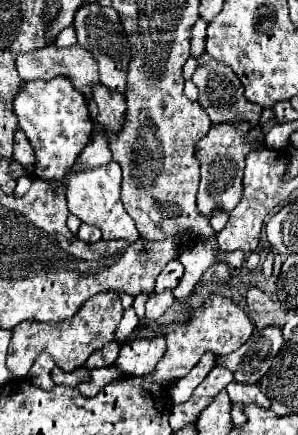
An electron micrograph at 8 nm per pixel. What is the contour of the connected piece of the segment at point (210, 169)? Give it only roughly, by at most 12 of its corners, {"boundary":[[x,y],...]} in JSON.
{"boundary":[[249,124],[211,126],[197,144],[197,210],[241,198]]}

